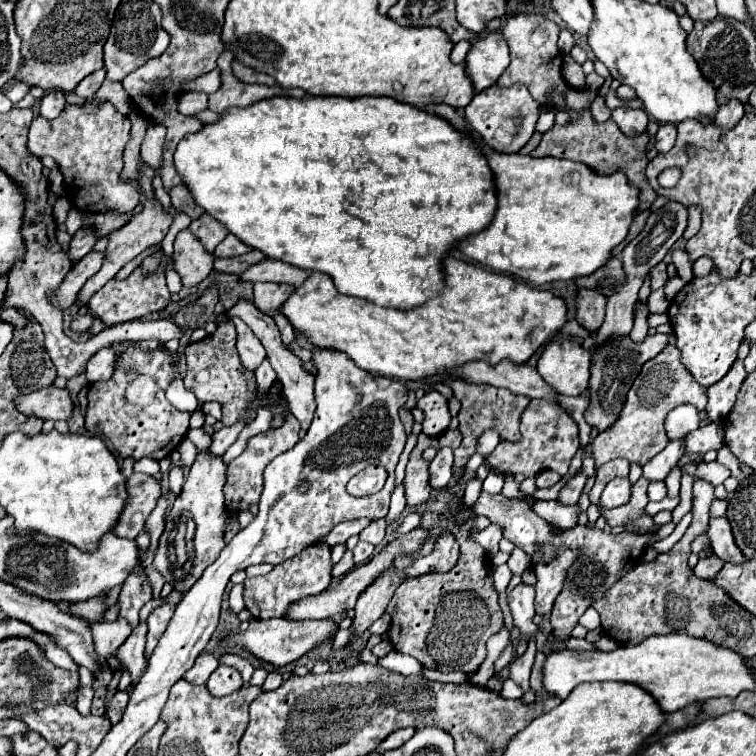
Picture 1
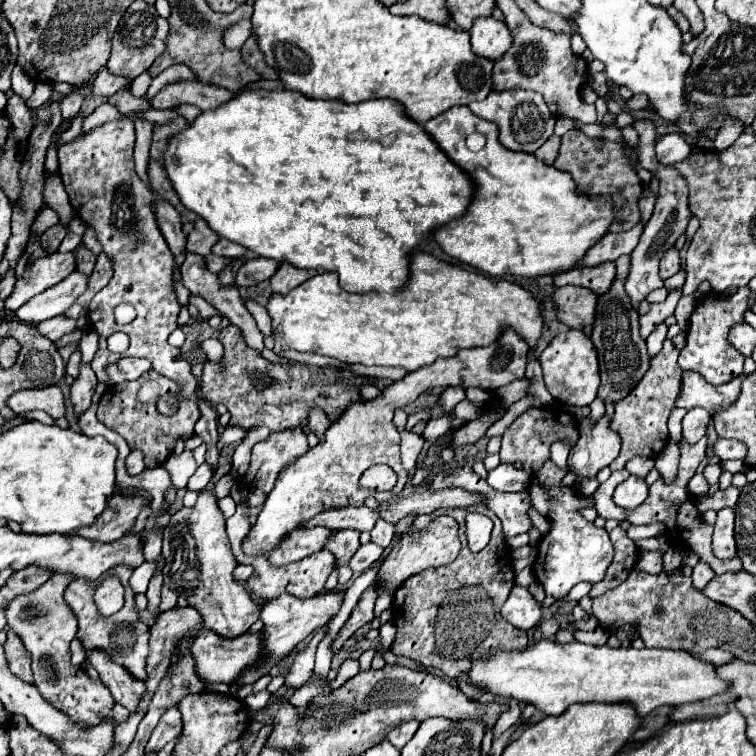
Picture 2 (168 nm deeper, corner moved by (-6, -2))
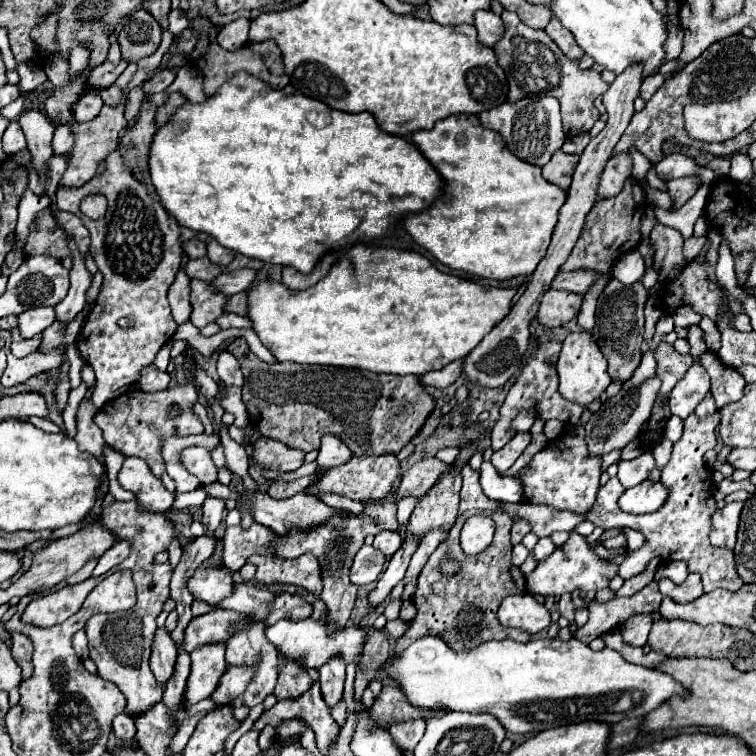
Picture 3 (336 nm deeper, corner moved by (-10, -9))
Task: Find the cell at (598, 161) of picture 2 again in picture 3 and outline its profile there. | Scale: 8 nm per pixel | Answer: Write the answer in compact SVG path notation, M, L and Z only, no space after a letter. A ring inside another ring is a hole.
M632 178L626 180L620 194L598 200L596 206L592 206L592 210L588 212L582 234L580 234L576 246L572 248L568 260L562 264L562 270L590 268L596 272L608 272L622 254L630 252L632 248L636 248L640 244L640 218L646 208L644 200L646 200L644 190Z

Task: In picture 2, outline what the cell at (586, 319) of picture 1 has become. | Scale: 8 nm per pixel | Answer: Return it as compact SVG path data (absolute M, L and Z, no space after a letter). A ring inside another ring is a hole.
M560 287L554 291L552 301L558 309L558 321L570 329L584 329L594 323L596 313L596 293L586 287Z

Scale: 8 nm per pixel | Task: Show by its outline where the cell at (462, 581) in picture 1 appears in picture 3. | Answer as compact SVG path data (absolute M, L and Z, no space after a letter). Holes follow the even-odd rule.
M468 510L456 518L454 528L450 530L448 538L444 542L440 542L440 546L432 552L432 556L428 558L426 566L422 568L422 572L418 576L418 588L416 588L416 594L412 596L412 602L416 606L416 616L410 620L410 628L406 630L406 634L396 640L394 656L402 654L404 648L408 648L412 634L418 634L416 638L422 638L426 634L438 636L442 640L444 638L462 638L462 642L460 642L462 648L474 648L488 640L504 640L504 638L514 638L518 642L530 640L530 636L526 632L520 632L520 630L516 632L516 630L504 628L496 616L498 606L506 596L526 592L526 576L522 574L522 570L518 566L512 564L512 558L510 558L512 556L510 528L512 528L512 518L508 518L508 514L496 514L496 512L488 512L488 510ZM472 514L484 514L496 522L496 534L494 534L492 544L478 556L466 556L460 550L460 542L458 542L460 528L462 528L464 520ZM444 558L456 560L460 564L460 570L456 574L446 576L442 572Z

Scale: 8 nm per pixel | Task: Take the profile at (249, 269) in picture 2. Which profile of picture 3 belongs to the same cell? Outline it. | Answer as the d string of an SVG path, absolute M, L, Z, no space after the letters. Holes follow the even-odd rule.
M242 268L242 270L232 272L232 274L230 274L230 272L222 272L220 278L216 278L214 286L216 286L220 292L232 296L232 294L238 294L238 292L246 292L246 290L252 286L254 280L256 280L256 270Z

